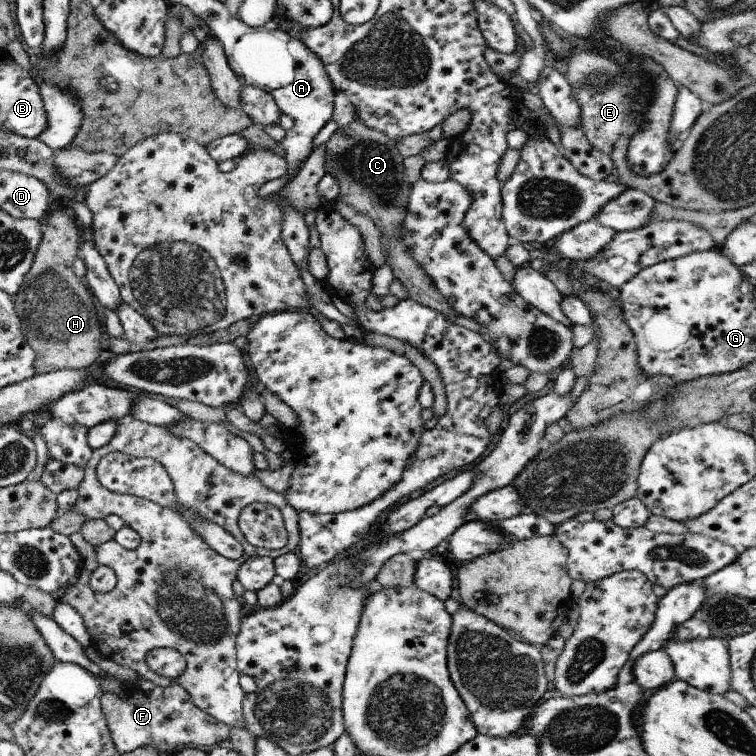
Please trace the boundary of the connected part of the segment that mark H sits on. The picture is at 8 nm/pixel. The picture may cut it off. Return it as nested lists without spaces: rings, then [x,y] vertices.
[[[69,209],[50,211],[43,218],[42,240],[38,245],[36,256],[32,266],[26,274],[22,288],[14,295],[15,309],[21,320],[21,330],[28,344],[35,350],[35,372],[59,371],[63,368],[82,370],[100,356],[105,348],[105,310],[101,308],[99,300],[87,288],[85,280],[82,280],[73,271],[74,261],[80,256],[81,236],[78,235],[78,227],[75,217],[69,213]]]

